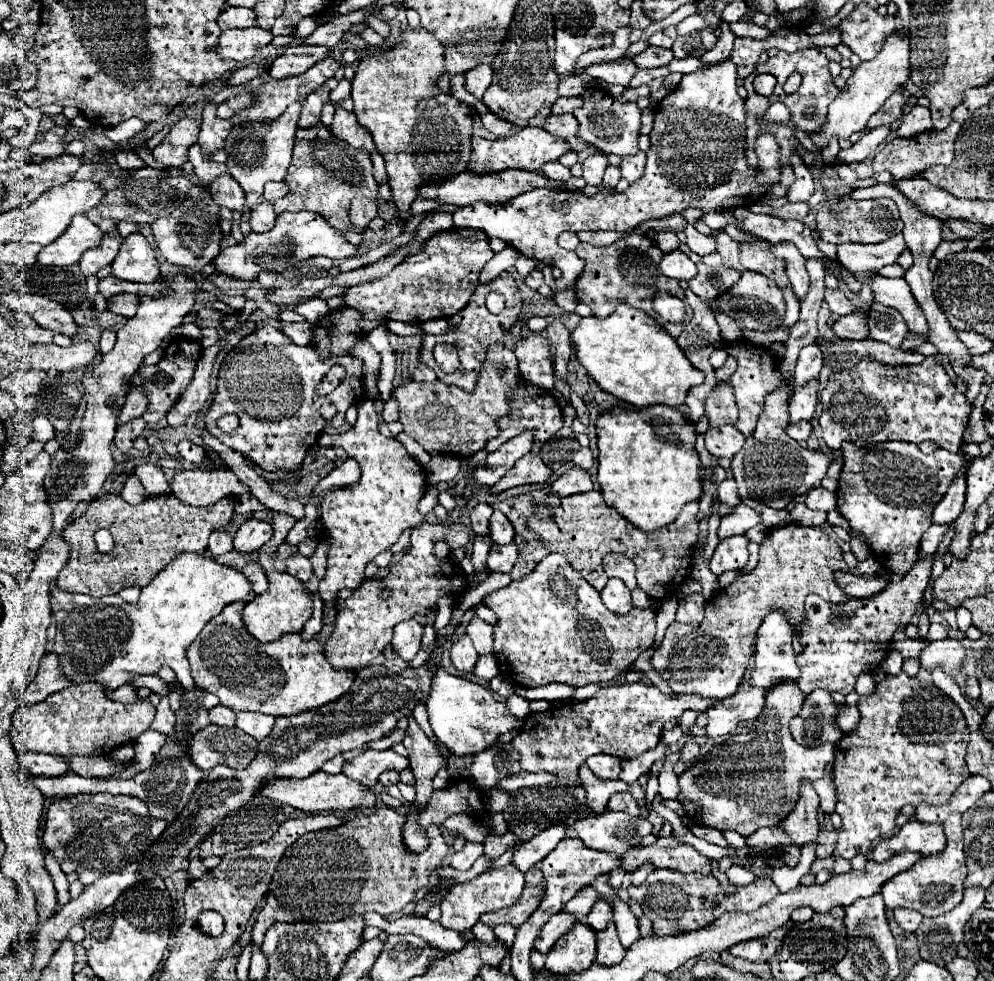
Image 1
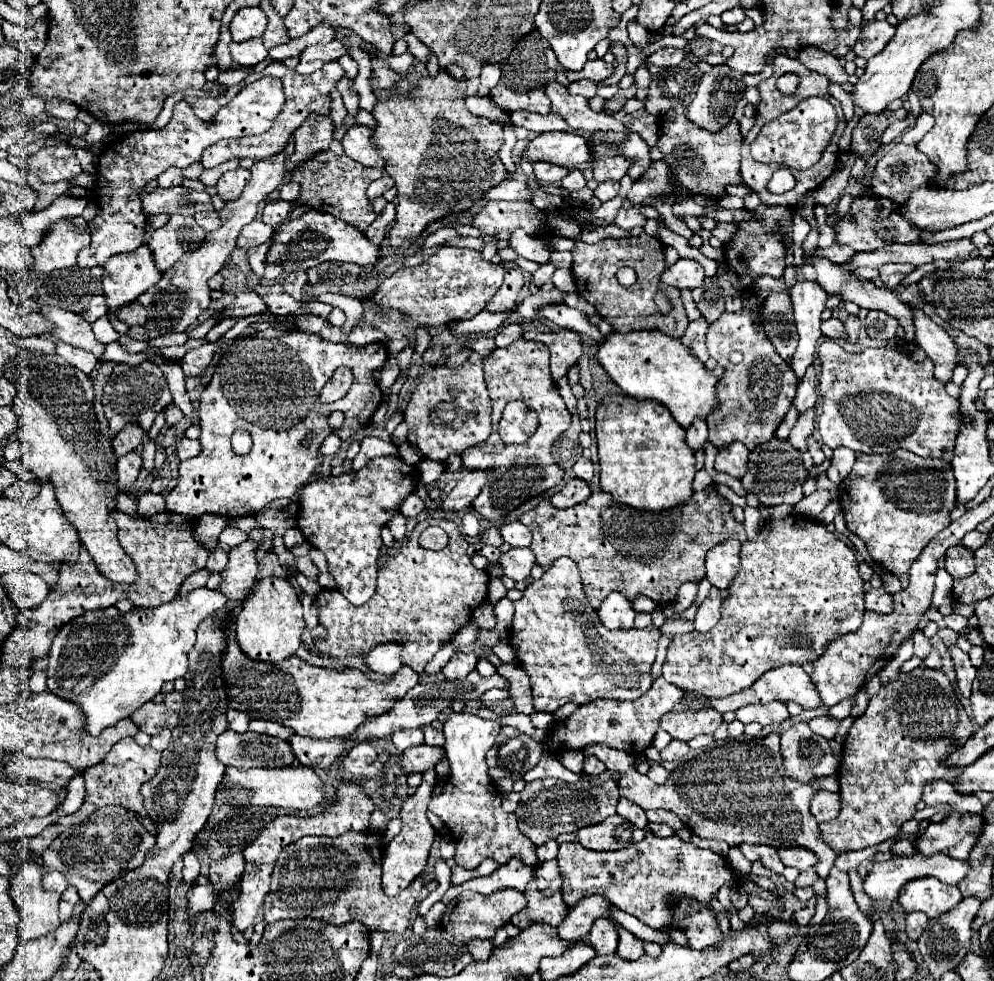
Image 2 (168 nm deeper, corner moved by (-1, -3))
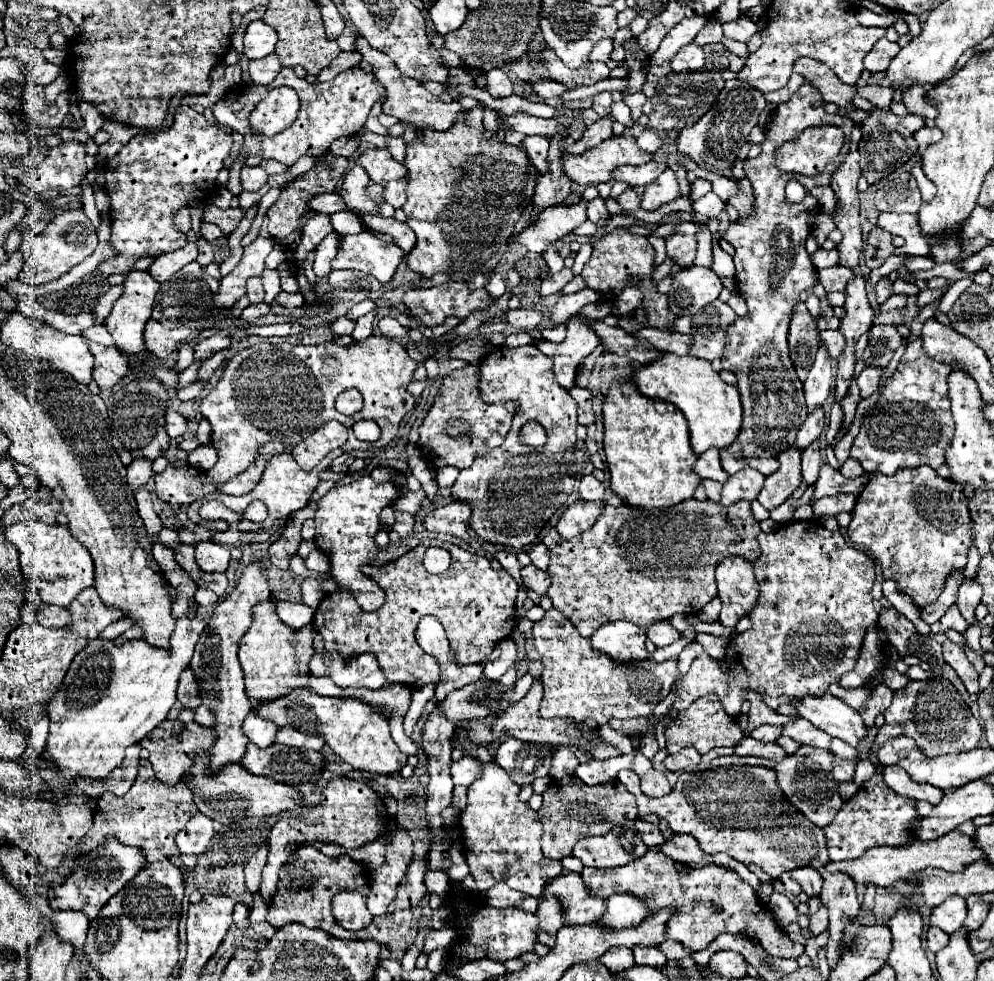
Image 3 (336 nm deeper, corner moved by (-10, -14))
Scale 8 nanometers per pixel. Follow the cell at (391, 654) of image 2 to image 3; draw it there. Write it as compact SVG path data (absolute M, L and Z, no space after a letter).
M318 650L310 658L308 674L310 676L328 676L340 688L378 690L386 684L386 678L376 664L376 656L370 652L344 658L338 652Z

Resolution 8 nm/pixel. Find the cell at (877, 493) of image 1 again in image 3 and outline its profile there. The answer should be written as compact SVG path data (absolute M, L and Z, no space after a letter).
M928 466L898 470L894 476L874 472L872 482L868 482L868 486L864 486L864 490L858 494L856 506L852 510L852 522L848 526L848 536L854 544L874 556L874 560L882 566L882 576L886 580L894 580L900 592L910 596L918 608L924 608L942 594L948 576L954 570L962 570L968 562L968 550L972 546L968 500L960 486L936 476L936 472Z

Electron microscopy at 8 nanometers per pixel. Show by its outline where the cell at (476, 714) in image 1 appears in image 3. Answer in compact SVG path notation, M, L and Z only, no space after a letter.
M496 762L484 764L480 780L468 788L468 806L460 816L464 856L480 892L492 888L496 882L504 882L512 890L540 898L544 886L562 872L562 862L548 860L542 854L542 824L538 812L518 798L520 788L522 786L516 784Z

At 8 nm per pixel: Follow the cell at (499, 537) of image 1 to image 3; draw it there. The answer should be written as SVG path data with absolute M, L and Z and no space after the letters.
M542 542L532 544L532 546L528 548L528 556L532 558L532 564L534 564L536 568L548 570L548 566L550 566L550 550L548 550Z

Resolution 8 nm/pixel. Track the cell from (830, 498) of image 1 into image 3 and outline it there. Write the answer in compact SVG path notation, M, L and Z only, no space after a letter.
M836 494L836 496L826 496L820 498L814 504L814 516L822 516L822 514L832 514L836 516L838 512L852 512L856 504L856 496L854 494Z

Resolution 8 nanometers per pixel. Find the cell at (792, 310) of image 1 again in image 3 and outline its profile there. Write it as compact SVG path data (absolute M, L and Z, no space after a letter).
M818 248L814 254L810 254L810 260L814 262L816 268L830 268L830 266L838 264L838 252L836 250Z

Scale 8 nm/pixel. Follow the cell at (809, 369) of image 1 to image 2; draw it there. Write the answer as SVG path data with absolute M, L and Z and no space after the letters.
M807 367L807 373L801 377L799 387L797 387L797 395L795 395L795 407L799 413L815 407L817 403L817 375L815 375L815 367Z

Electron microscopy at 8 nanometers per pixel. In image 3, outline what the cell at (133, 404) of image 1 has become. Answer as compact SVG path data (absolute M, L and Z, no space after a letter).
M138 458L136 462L132 462L128 466L126 480L128 480L128 486L132 490L136 490L136 488L144 486L150 476L152 476L152 462L148 462L148 458Z

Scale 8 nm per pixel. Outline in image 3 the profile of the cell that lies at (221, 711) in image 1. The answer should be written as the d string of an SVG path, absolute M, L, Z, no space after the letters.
M250 712L248 718L244 720L244 734L250 738L250 742L254 742L260 748L268 748L274 744L276 740L276 732L280 730L272 720L258 716L256 712Z

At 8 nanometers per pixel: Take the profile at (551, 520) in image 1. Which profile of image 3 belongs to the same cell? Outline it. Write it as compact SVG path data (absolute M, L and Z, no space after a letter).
M612 496L606 500L604 514L598 518L596 526L586 530L580 538L564 540L550 528L544 536L544 544L550 548L552 566L548 574L552 578L552 586L548 596L556 610L560 610L576 630L590 638L602 624L610 624L616 620L626 620L642 630L650 624L668 620L674 614L696 614L700 612L712 598L716 598L716 582L714 570L726 556L748 556L750 562L760 558L758 536L760 526L752 516L750 502L738 502L736 506L720 506L712 500L698 502L694 498L680 502L672 508L664 510L642 510L632 508L622 498Z

